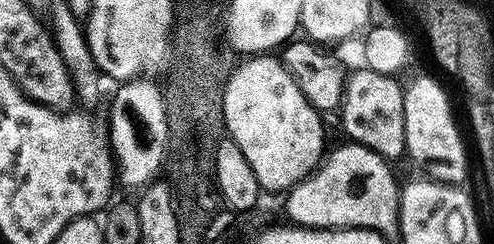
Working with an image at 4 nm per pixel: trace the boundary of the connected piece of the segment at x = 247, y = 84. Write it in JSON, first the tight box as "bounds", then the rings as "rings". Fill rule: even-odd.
{"bounds":[222,54,327,193],"rings":[[[254,54],[243,59],[239,68],[231,71],[226,81],[224,98],[222,99],[222,116],[226,120],[225,131],[229,139],[240,146],[248,166],[252,166],[252,174],[256,174],[259,189],[270,192],[285,193],[294,185],[310,175],[318,168],[324,153],[327,151],[326,128],[322,125],[323,113],[310,104],[308,98],[294,81],[293,75],[287,70],[281,59],[274,54]]]}

